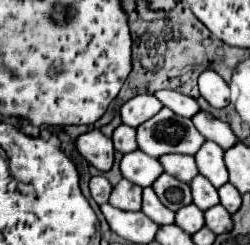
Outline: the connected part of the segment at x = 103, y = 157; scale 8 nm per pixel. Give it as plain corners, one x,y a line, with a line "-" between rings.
92,130
82,134
76,140
78,152
100,172
108,172
114,164
114,146
112,140
106,138
100,130

